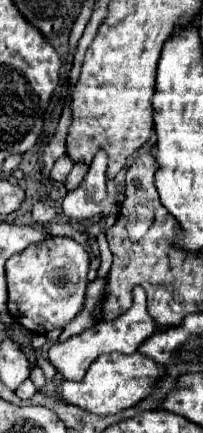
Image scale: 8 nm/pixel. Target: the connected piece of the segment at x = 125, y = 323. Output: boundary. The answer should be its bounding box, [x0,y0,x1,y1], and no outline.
[48,288,156,380]

